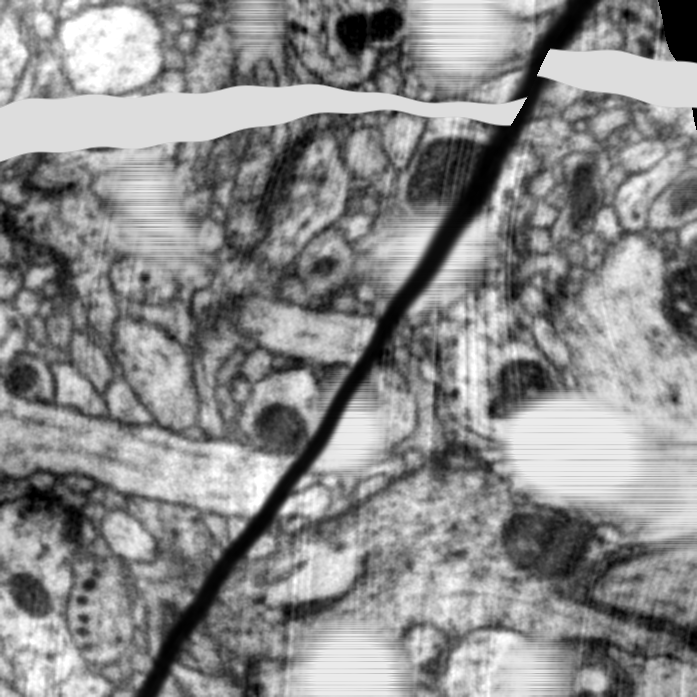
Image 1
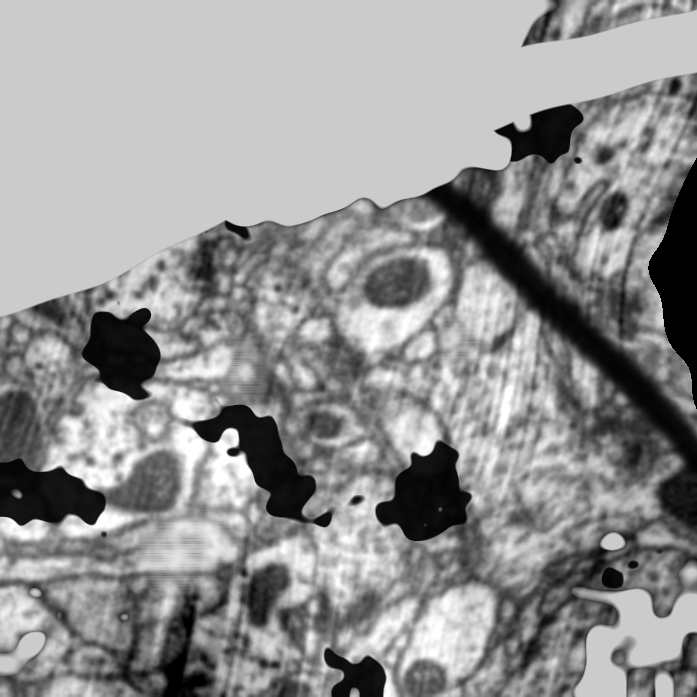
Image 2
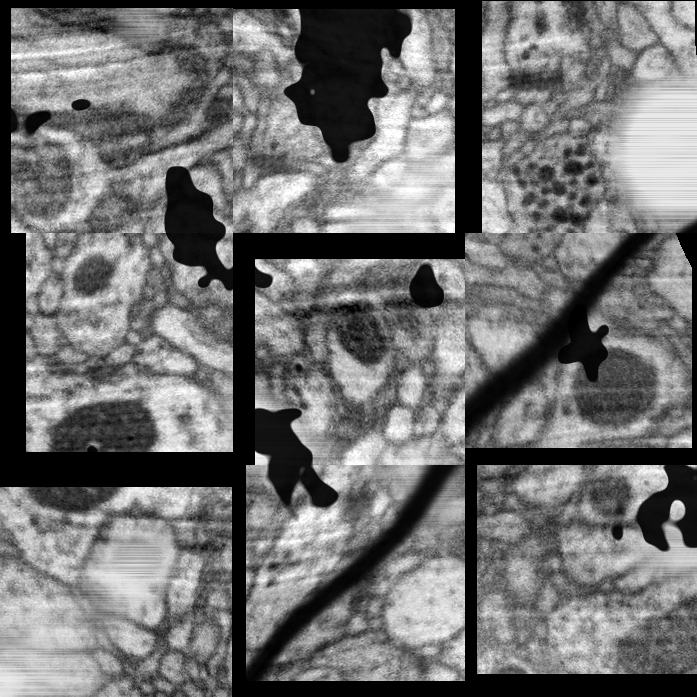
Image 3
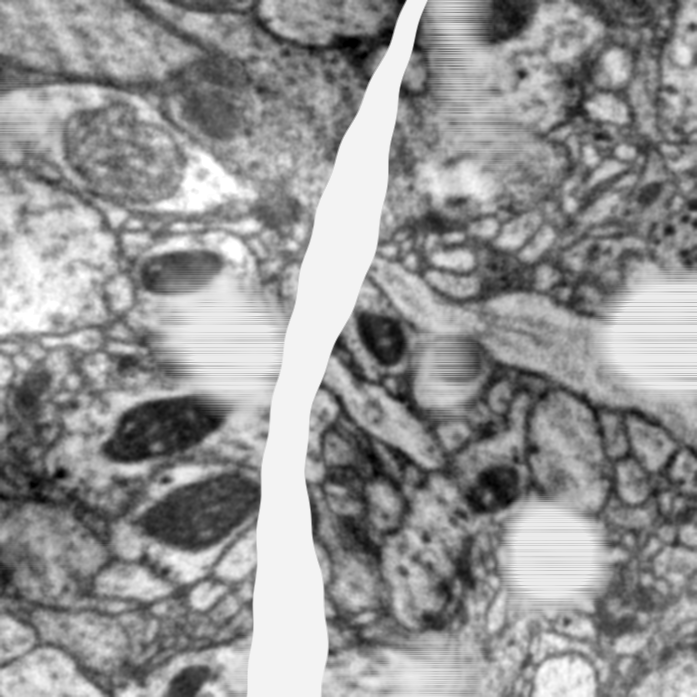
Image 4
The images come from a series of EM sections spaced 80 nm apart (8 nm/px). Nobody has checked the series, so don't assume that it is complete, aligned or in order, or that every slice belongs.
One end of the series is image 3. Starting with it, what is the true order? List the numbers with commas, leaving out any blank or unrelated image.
3, 4, 1, 2

